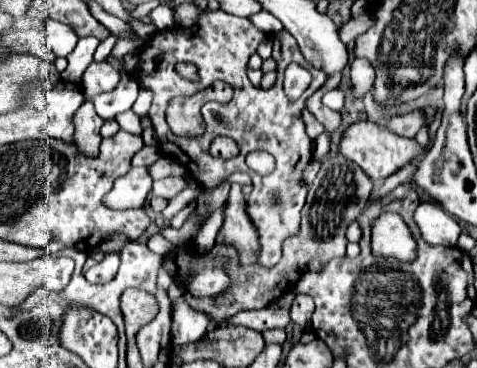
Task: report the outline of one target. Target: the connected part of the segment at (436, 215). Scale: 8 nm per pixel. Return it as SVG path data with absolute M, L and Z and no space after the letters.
M419 205L413 215L413 221L417 223L425 243L443 245L443 247L457 245L457 239L461 235L461 227L439 205Z

